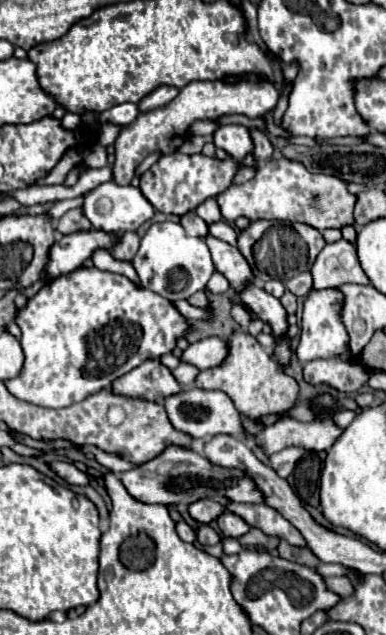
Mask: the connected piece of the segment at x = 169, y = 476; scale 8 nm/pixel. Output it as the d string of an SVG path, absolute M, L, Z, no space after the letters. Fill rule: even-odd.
M168 447L162 455L156 459L142 463L138 469L122 473L120 481L128 489L128 493L142 501L142 503L158 503L158 505L176 505L180 509L188 507L190 503L198 499L230 499L230 501L242 501L242 503L264 503L262 493L258 493L258 487L246 473L240 469L222 469L220 465L214 465L206 461L206 457L182 449L182 447Z

